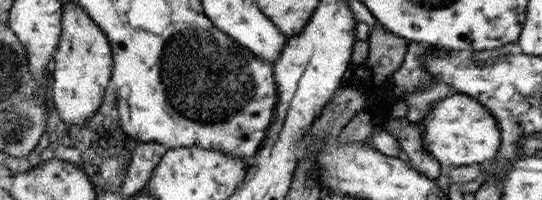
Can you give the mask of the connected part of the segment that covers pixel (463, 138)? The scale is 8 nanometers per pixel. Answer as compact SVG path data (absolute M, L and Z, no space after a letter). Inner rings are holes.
M452 92L445 98L433 103L433 108L415 124L414 139L423 137L423 149L433 155L441 166L447 168L469 166L493 160L503 145L501 127L492 117L493 113L483 107L471 95Z

